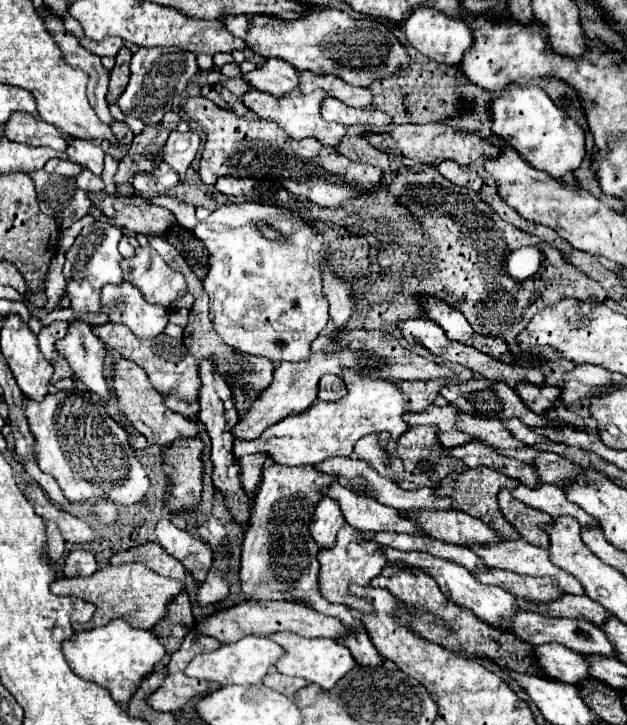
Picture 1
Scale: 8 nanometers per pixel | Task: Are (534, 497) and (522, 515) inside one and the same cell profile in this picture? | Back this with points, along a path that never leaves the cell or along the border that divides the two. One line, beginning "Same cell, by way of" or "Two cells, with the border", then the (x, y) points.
Two cells, with the border (511, 491), (512, 496), (516, 498), (516, 500), (523, 502), (526, 506), (529, 506), (534, 510), (541, 510), (542, 512), (549, 514), (553, 519)

